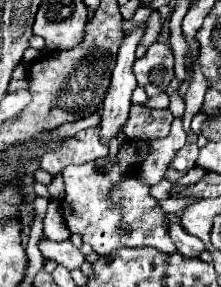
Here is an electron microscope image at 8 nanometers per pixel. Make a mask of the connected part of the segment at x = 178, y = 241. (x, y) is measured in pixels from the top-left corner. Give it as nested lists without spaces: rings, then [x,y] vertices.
[[[171,223],[169,231],[171,231],[173,243],[177,245],[181,255],[185,255],[189,259],[195,259],[195,257],[199,257],[205,251],[205,243],[201,243],[201,239],[197,239],[195,235],[189,235],[181,225]]]

